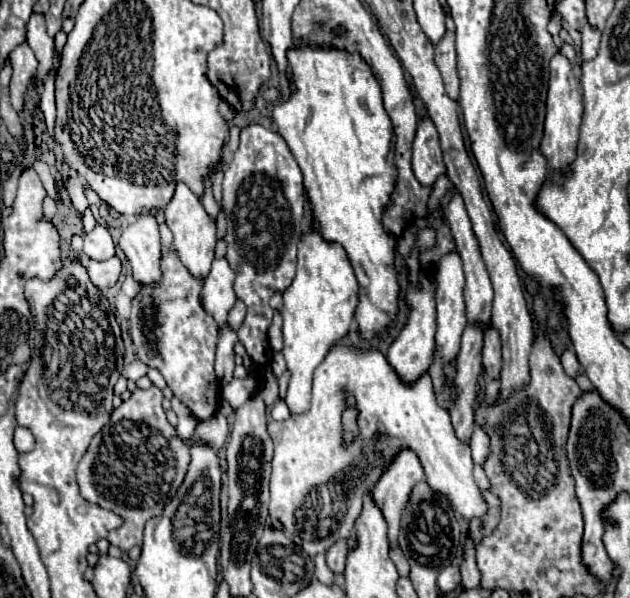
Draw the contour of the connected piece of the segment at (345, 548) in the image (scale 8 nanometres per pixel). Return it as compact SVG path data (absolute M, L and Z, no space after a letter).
M352 535L350 539L340 539L338 543L334 543L334 547L330 547L328 553L326 553L328 567L330 567L334 573L342 573L342 571L344 571L344 565L346 565L346 555L348 555L348 551L352 551L354 547L356 547L356 535Z

